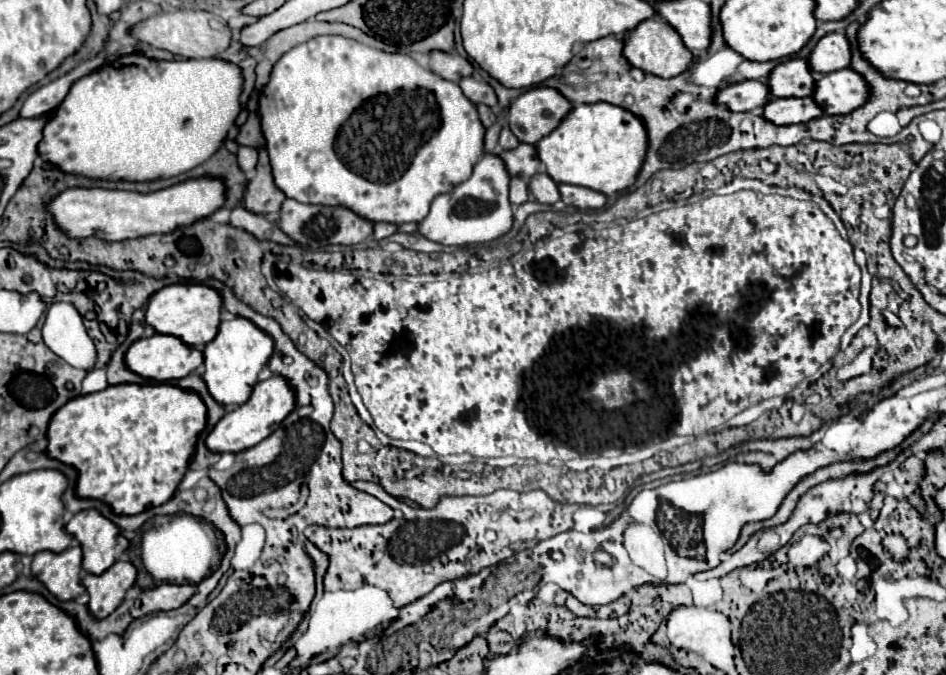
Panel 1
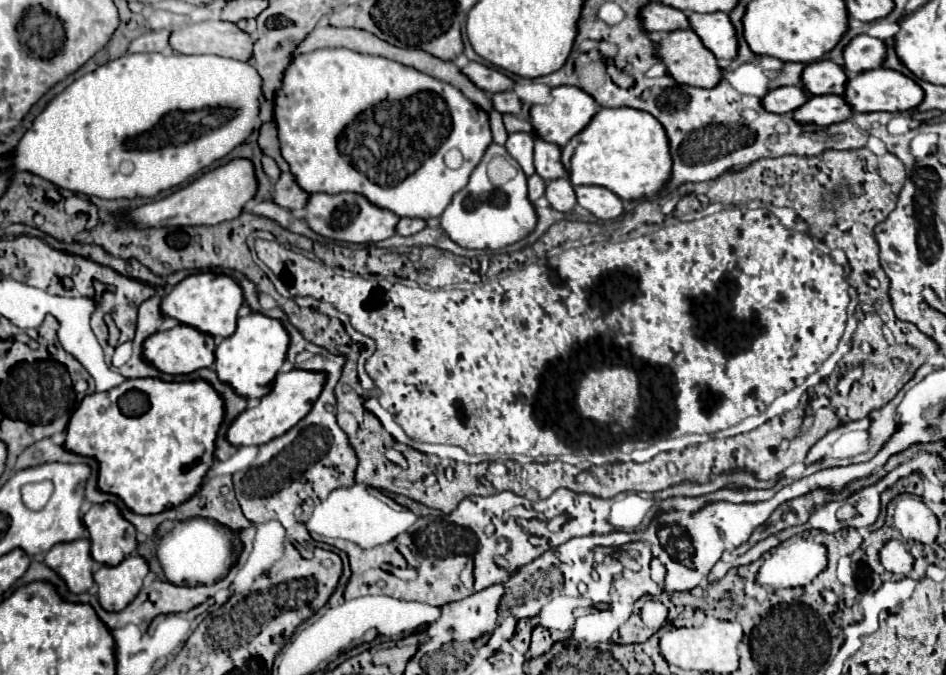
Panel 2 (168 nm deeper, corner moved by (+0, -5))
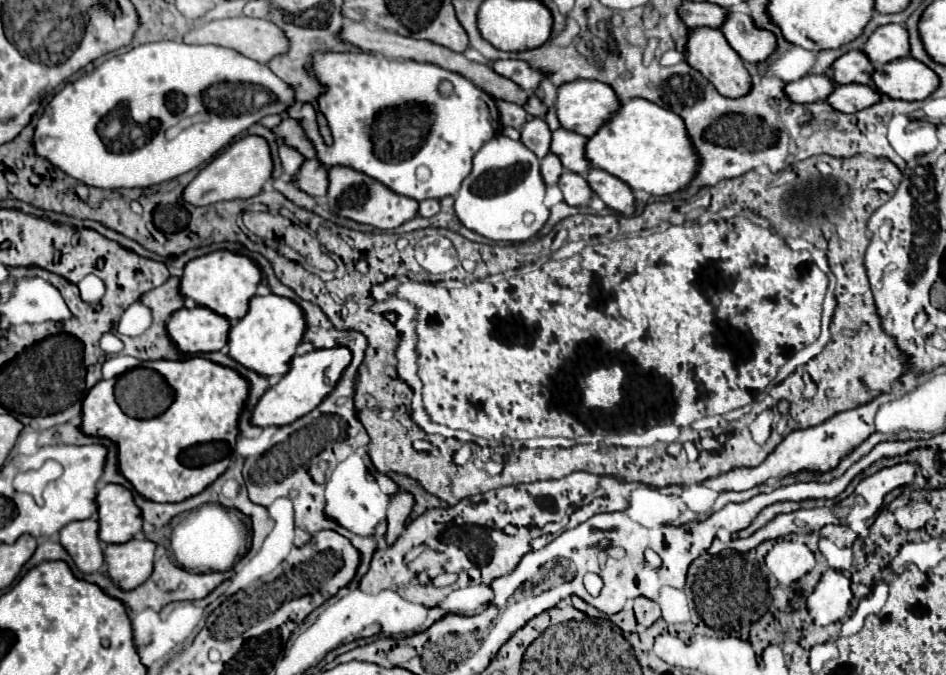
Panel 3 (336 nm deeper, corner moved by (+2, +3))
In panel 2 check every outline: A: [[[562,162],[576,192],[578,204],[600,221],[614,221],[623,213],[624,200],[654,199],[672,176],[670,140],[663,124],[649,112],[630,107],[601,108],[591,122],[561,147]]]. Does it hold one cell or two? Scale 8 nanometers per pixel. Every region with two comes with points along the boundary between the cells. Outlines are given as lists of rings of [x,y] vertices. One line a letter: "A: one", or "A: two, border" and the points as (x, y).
A: two, border (573, 186), (590, 183), (602, 185), (608, 187), (623, 201)

